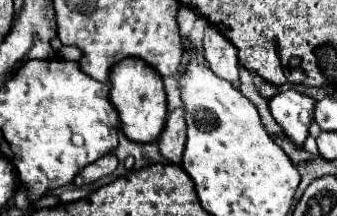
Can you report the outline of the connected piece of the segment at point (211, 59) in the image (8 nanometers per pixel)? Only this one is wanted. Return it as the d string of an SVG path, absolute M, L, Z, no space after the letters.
M207 23L205 37L203 37L203 49L207 63L213 67L213 73L217 77L223 77L237 85L239 71L237 71L237 49L219 33L219 29L213 23Z

